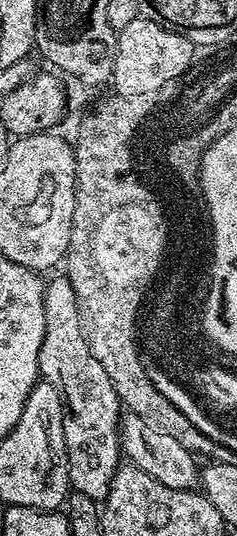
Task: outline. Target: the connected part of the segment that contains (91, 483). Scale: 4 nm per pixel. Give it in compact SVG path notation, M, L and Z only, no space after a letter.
M58 275L45 282L44 291L44 343L40 343L38 371L41 380L52 383L62 400L64 419L64 443L70 468L70 484L73 492L83 493L93 501L105 502L112 479L120 464L120 402L112 387L112 379L104 372L104 367L96 363L92 351L88 351L88 339L80 327L80 311L76 307L76 291L65 275Z

